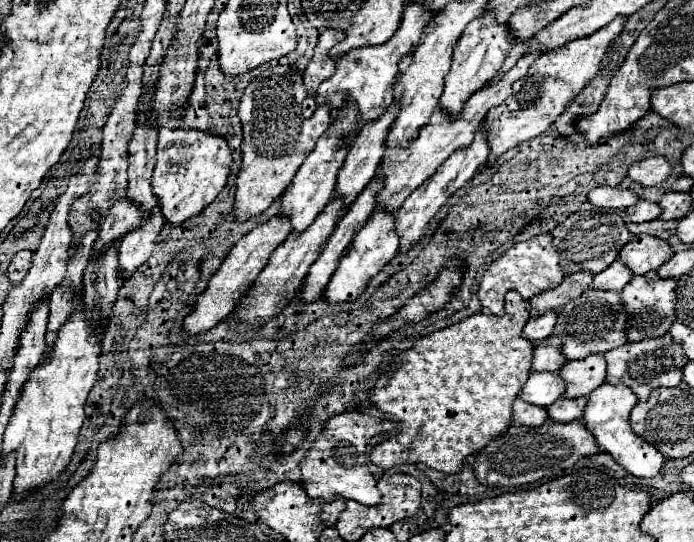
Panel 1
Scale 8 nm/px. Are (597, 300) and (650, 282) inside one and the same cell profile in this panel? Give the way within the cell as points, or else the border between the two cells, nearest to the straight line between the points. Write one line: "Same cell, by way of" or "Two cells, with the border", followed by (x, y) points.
Two cells, with the border (621, 292), (622, 302), (624, 305), (624, 312), (628, 315), (628, 342)

